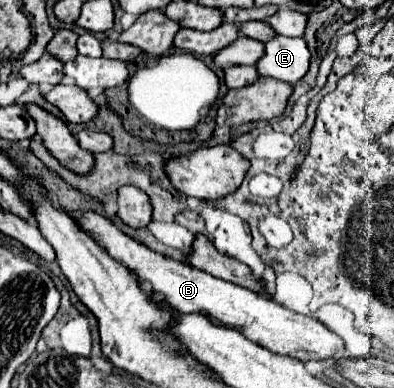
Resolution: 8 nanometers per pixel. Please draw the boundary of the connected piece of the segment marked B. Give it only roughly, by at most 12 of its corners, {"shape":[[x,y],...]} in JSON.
{"shape":[[68,212],[182,314],[274,354],[334,358],[318,320],[162,256],[98,212]]}

